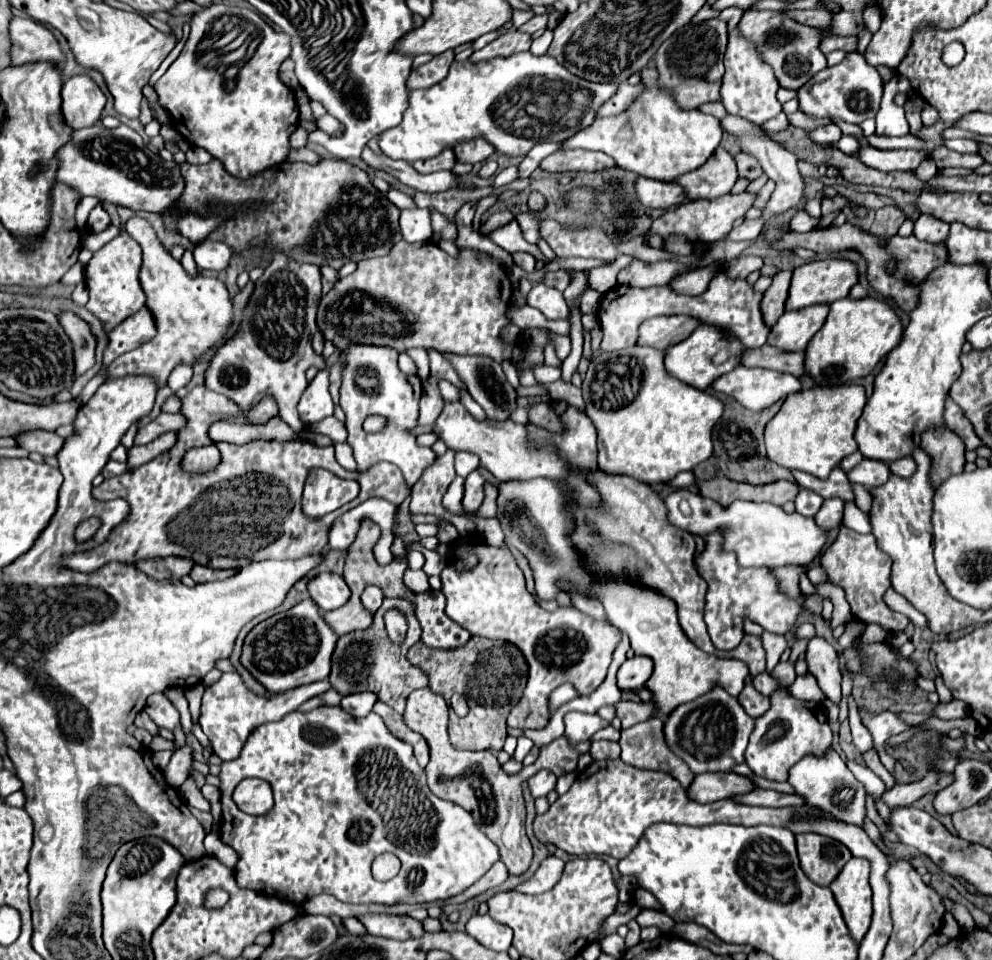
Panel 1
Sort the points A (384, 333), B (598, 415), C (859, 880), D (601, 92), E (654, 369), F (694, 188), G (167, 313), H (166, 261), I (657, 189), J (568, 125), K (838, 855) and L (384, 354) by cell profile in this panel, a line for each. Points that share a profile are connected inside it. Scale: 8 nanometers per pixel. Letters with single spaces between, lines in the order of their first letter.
A
B E
C
D J
F
G H
I
K
L

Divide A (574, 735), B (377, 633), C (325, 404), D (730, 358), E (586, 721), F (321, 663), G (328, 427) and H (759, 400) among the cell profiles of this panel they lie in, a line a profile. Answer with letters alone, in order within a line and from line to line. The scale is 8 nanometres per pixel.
A E
B
C
D
F
G
H

